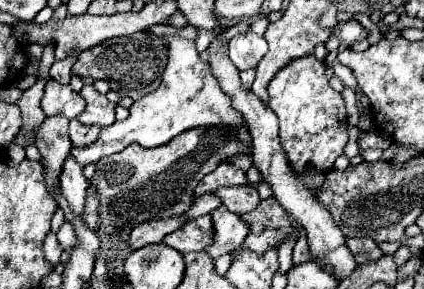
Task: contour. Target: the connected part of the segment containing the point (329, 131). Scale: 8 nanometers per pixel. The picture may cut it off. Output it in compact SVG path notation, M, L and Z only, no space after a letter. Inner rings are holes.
M312 55L292 59L268 83L268 107L280 119L280 143L290 167L298 173L304 169L328 171L342 155L348 141L346 105L326 77L326 65Z

